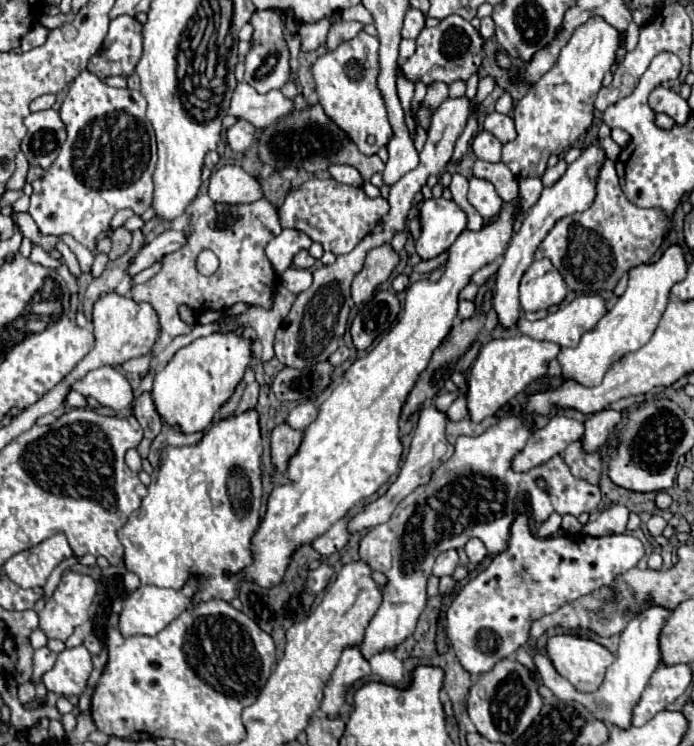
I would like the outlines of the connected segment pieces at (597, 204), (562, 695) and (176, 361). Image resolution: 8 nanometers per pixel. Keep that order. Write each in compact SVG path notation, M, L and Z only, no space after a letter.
M606 160L602 170L600 170L600 176L598 176L594 204L586 212L578 212L578 214L570 214L570 216L560 218L556 222L556 226L548 232L548 236L540 242L540 246L536 250L536 260L546 256L554 264L554 268L562 272L562 278L568 286L568 290L572 290L572 292L578 292L578 294L612 292L614 286L620 282L624 272L628 272L632 266L636 266L640 262L650 262L658 254L658 250L664 244L664 238L672 230L672 226L674 226L672 218L662 208L634 206L620 190L614 162Z
M652 596L646 598L646 604L640 612L636 612L632 616L632 620L628 622L628 626L624 628L624 632L620 634L620 644L618 644L618 660L608 668L606 672L606 678L604 678L604 686L596 692L590 692L590 694L582 694L582 692L576 692L574 686L564 680L562 676L556 674L552 662L548 662L548 656L544 654L538 654L534 656L534 662L538 666L538 672L544 680L544 684L560 698L560 700L574 700L574 702L580 702L584 706L588 706L588 710L592 710L592 714L596 714L596 718L600 720L606 720L606 722L612 722L616 726L622 726L622 728L628 728L630 726L630 716L632 716L632 706L636 704L636 698L640 698L644 686L648 684L652 672L656 670L656 666L662 662L662 656L660 656L660 632L670 616L670 608L666 606L660 606L660 604L654 604Z
M214 332L180 348L174 358L156 374L152 398L164 424L178 424L184 434L206 430L214 414L230 400L252 362L252 340L236 332Z

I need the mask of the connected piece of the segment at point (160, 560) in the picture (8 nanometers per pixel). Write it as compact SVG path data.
M246 410L244 414L238 416L230 416L226 420L214 422L206 436L196 444L196 446L182 446L182 448L174 448L174 446L166 446L162 456L160 456L160 468L155 471L155 477L148 486L148 496L142 500L140 508L128 518L126 526L122 526L118 530L118 538L124 546L124 564L128 572L138 574L140 582L152 584L152 586L160 586L160 588L172 588L172 590L180 590L186 586L186 582L190 580L190 576L194 576L200 584L200 590L194 592L190 606L198 606L200 602L206 600L224 600L224 602L232 602L234 598L240 596L240 572L244 568L248 568L254 562L254 552L252 552L252 536L260 526L260 504L262 504L262 474L260 474L260 456L262 456L262 442L260 442L260 428L258 428L258 412L256 410Z

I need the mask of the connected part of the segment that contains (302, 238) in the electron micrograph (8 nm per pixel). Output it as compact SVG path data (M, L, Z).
M282 230L280 236L270 240L270 244L266 246L266 258L270 260L276 276L282 276L284 270L290 268L294 254L302 248L310 248L310 244L312 240L298 230Z

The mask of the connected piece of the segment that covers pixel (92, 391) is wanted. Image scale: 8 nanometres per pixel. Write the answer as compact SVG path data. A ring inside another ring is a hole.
M102 366L88 372L72 386L72 390L80 392L82 396L92 396L102 406L108 406L116 412L120 412L122 408L130 408L132 404L132 386L115 366Z

